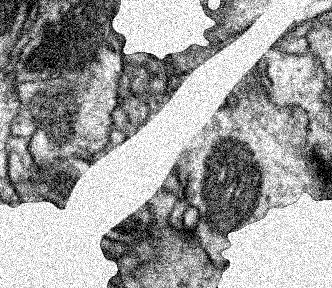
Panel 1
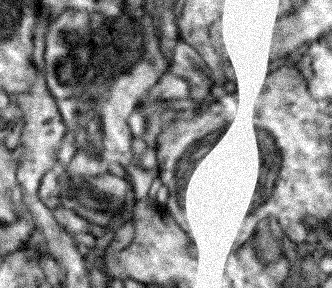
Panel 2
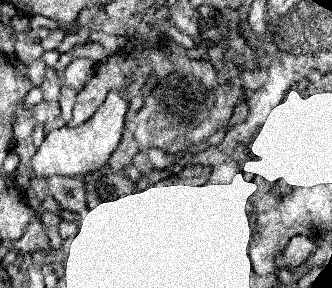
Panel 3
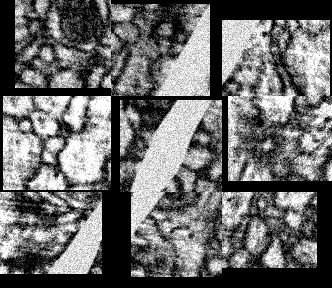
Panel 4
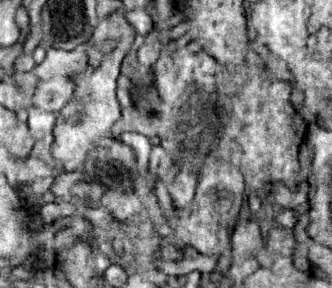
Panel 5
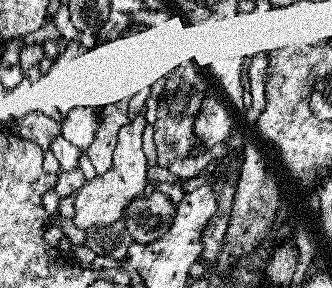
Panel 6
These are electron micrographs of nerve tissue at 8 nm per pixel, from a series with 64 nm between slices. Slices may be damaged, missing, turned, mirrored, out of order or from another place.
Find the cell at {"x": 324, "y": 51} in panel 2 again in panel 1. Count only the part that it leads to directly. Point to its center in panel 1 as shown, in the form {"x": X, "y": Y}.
{"x": 300, "y": 81}

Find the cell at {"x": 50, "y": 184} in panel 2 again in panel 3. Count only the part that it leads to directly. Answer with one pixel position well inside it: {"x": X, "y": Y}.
{"x": 51, "y": 87}

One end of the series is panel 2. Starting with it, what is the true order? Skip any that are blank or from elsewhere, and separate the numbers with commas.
2, 1, 5, 4, 6, 3

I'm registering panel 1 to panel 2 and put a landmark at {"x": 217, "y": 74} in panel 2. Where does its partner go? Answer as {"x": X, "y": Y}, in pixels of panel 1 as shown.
{"x": 176, "y": 62}

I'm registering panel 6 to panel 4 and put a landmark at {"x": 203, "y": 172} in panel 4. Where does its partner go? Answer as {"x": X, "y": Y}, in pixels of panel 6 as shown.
{"x": 186, "y": 183}

